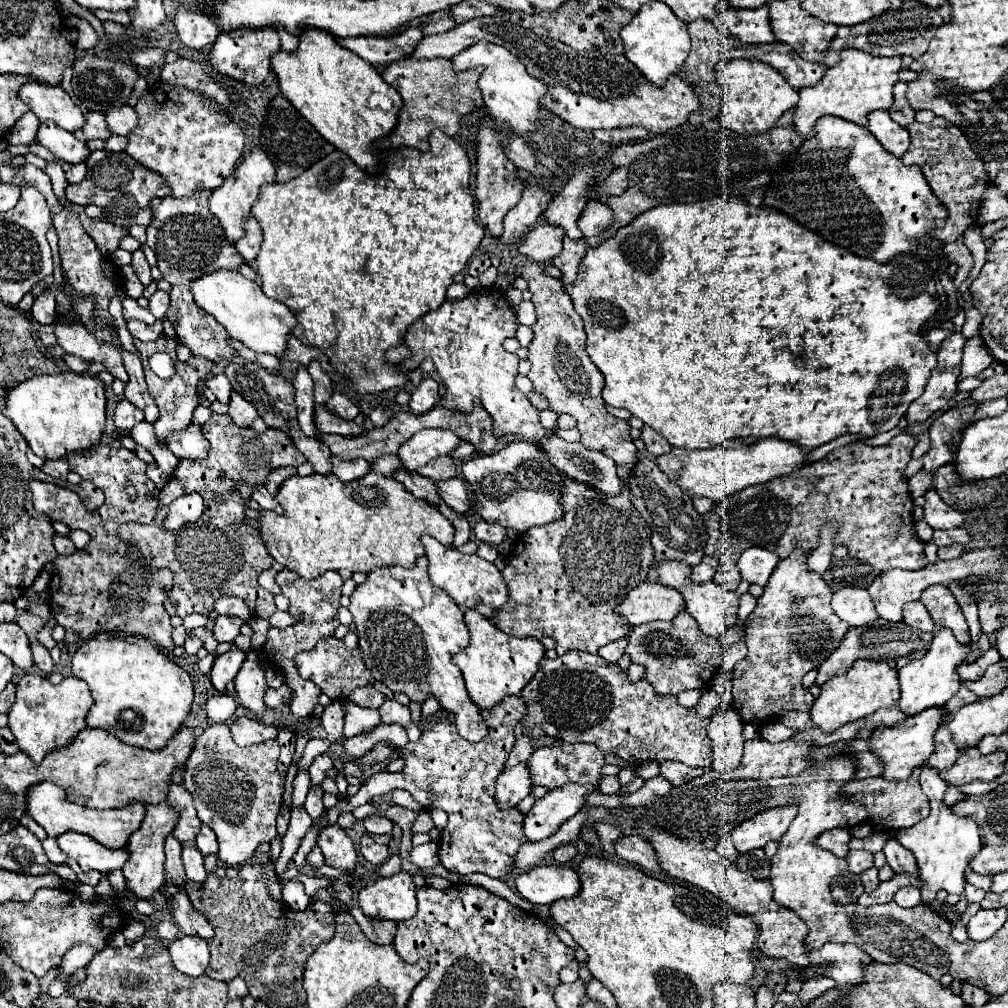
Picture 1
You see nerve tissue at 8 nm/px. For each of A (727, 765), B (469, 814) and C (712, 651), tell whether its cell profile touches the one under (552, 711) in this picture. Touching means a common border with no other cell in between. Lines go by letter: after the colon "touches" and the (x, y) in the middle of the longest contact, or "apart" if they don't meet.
A: touches (711, 741)
B: touches (526, 707)
C: touches (655, 691)

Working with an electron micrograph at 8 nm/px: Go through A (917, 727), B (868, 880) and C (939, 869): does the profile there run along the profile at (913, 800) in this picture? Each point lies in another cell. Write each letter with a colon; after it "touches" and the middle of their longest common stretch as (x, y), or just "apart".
A: touches (898, 779)
B: apart
C: touches (929, 804)

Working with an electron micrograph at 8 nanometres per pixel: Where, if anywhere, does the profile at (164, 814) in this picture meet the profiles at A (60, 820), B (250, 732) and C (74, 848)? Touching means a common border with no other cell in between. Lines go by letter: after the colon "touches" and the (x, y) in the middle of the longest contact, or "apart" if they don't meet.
A: touches (139, 827)
B: apart
C: touches (128, 856)

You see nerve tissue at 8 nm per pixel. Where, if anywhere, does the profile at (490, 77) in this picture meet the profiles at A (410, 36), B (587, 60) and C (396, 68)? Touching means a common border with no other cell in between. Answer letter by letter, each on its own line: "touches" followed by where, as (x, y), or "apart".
A: apart
B: touches (518, 59)
C: touches (478, 78)

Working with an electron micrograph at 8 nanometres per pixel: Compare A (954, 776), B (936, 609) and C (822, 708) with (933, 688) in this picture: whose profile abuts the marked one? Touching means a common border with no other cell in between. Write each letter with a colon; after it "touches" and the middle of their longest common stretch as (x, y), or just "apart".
A: apart
B: touches (953, 634)
C: touches (899, 688)

